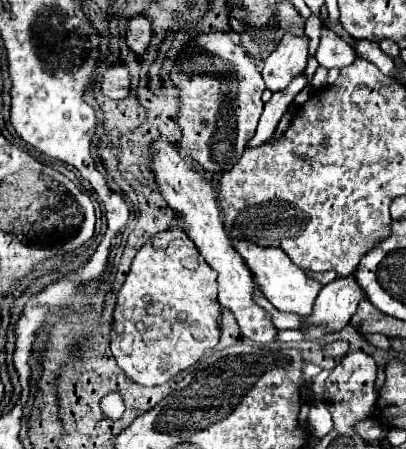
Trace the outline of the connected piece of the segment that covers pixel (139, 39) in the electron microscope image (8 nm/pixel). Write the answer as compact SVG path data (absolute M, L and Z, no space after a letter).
M137 16L129 20L127 26L127 44L129 48L143 56L149 50L149 44L153 40L153 30L151 30L151 22L145 16Z

